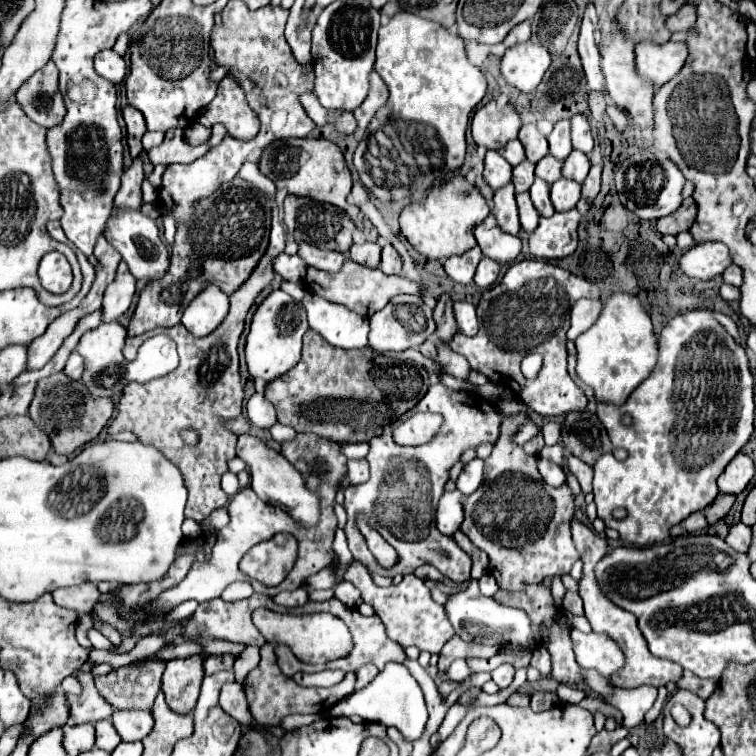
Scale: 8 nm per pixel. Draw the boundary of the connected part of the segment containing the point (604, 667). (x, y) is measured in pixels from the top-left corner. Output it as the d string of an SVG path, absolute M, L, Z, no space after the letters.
M572 629L572 643L578 665L584 669L596 669L606 679L610 679L626 663L620 647L614 641L610 641L610 637L606 635L598 635L598 633L586 635Z

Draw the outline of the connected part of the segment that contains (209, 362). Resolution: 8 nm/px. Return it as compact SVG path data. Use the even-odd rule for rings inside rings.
M274 205L274 219L272 219L272 231L270 231L270 245L258 265L254 267L252 275L246 279L246 283L236 289L230 295L230 311L226 319L206 337L196 339L184 325L176 325L170 329L154 329L150 333L138 335L136 341L126 341L124 357L132 361L136 357L138 347L156 333L170 335L180 349L180 365L166 377L148 381L148 383L128 383L124 387L120 405L118 405L118 417L110 423L108 433L118 431L132 431L138 435L138 439L144 445L156 447L166 459L170 459L182 473L184 485L188 489L188 503L186 503L186 517L194 521L204 521L212 511L226 507L228 495L220 487L220 477L228 471L226 461L236 455L236 435L228 431L222 425L222 419L238 417L242 413L242 399L244 389L240 383L238 373L238 339L244 331L244 319L248 309L252 307L256 295L270 285L274 277L274 269L270 267L270 259L274 255L284 251L284 227L278 219L278 205ZM182 429L196 429L200 435L200 443L196 447L188 447L180 431Z

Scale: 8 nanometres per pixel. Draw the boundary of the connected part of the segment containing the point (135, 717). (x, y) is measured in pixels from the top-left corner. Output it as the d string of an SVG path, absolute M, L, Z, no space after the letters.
M116 711L112 723L122 737L122 741L140 741L152 731L154 719L146 711Z

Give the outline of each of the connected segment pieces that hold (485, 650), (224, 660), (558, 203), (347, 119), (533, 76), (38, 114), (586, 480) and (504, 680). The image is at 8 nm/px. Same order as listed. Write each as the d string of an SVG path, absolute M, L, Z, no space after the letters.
M454 635L446 645L444 649L440 651L440 659L438 659L438 669L440 671L446 671L450 667L450 663L458 657L462 659L468 659L468 657L484 657L484 659L490 659L492 655L496 655L498 651L498 645L480 645L480 643L472 643L472 641L464 641L460 639L458 635Z
M210 655L210 657L204 659L206 675L212 675L212 673L222 671L222 669L232 669L232 665L234 665L232 655Z
M562 177L550 187L550 197L552 197L554 209L558 213L570 211L580 201L580 185L576 181L570 181L570 179Z
M334 111L334 127L336 131L348 135L348 133L354 133L356 129L356 119L352 113L348 111Z
M526 41L506 49L500 71L508 81L508 85L524 93L530 93L538 87L548 67L550 67L550 53L542 45Z
M52 61L22 83L16 99L26 115L46 129L58 125L66 115L64 99L58 89L58 69Z
M568 457L568 469L578 477L580 485L582 485L582 493L588 495L592 491L592 467L582 463L578 457Z
M504 663L504 665L500 665L498 669L492 671L492 681L494 681L500 689L510 687L512 679L514 679L514 667L508 665L508 663Z

